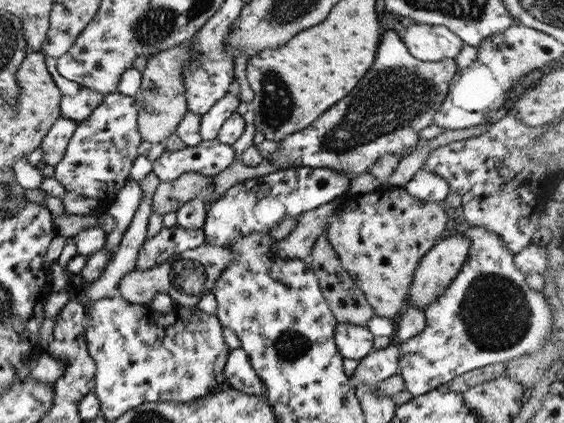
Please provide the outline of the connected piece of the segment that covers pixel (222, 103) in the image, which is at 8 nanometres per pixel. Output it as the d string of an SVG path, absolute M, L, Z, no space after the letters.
M234 88L228 90L220 100L217 100L206 112L201 116L198 134L201 140L212 140L218 134L220 126L232 115L240 104L239 94L234 92Z

